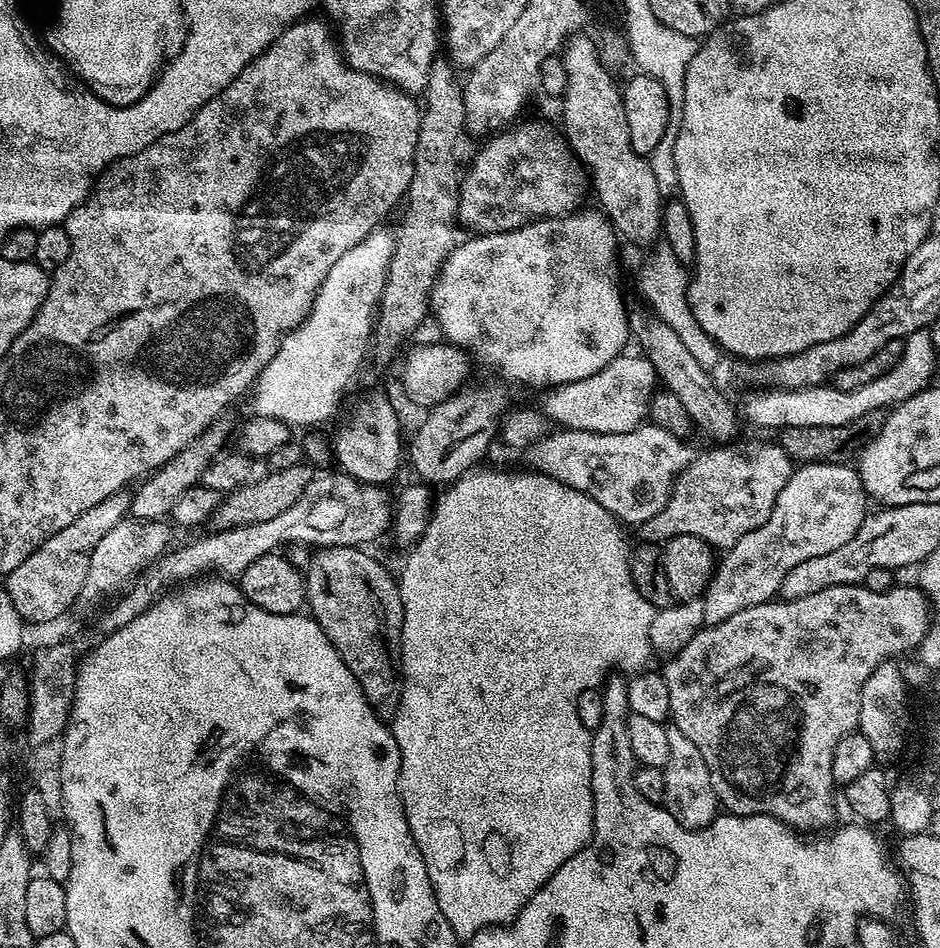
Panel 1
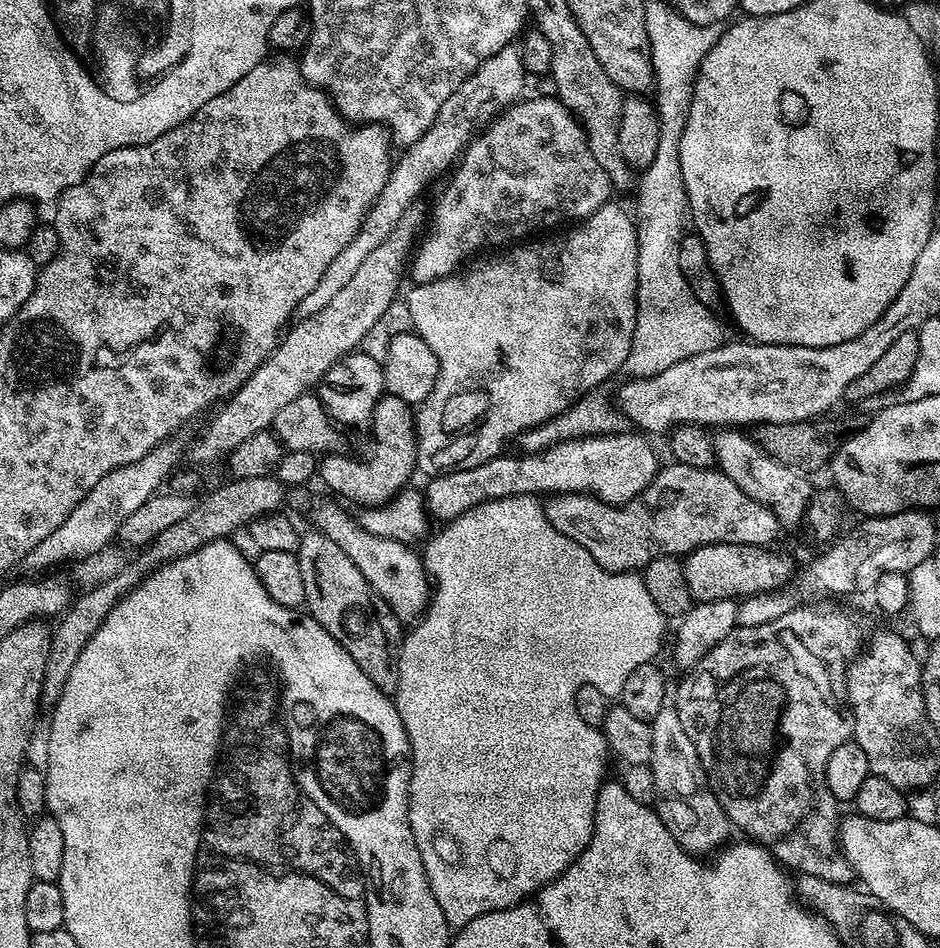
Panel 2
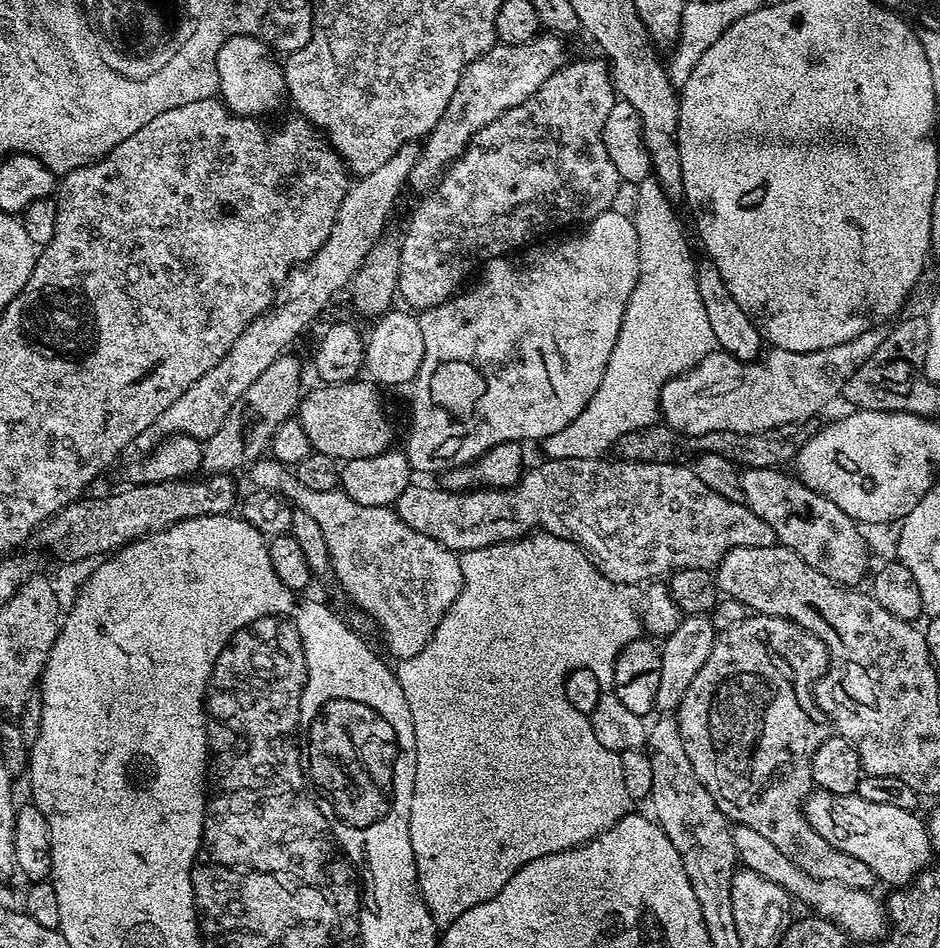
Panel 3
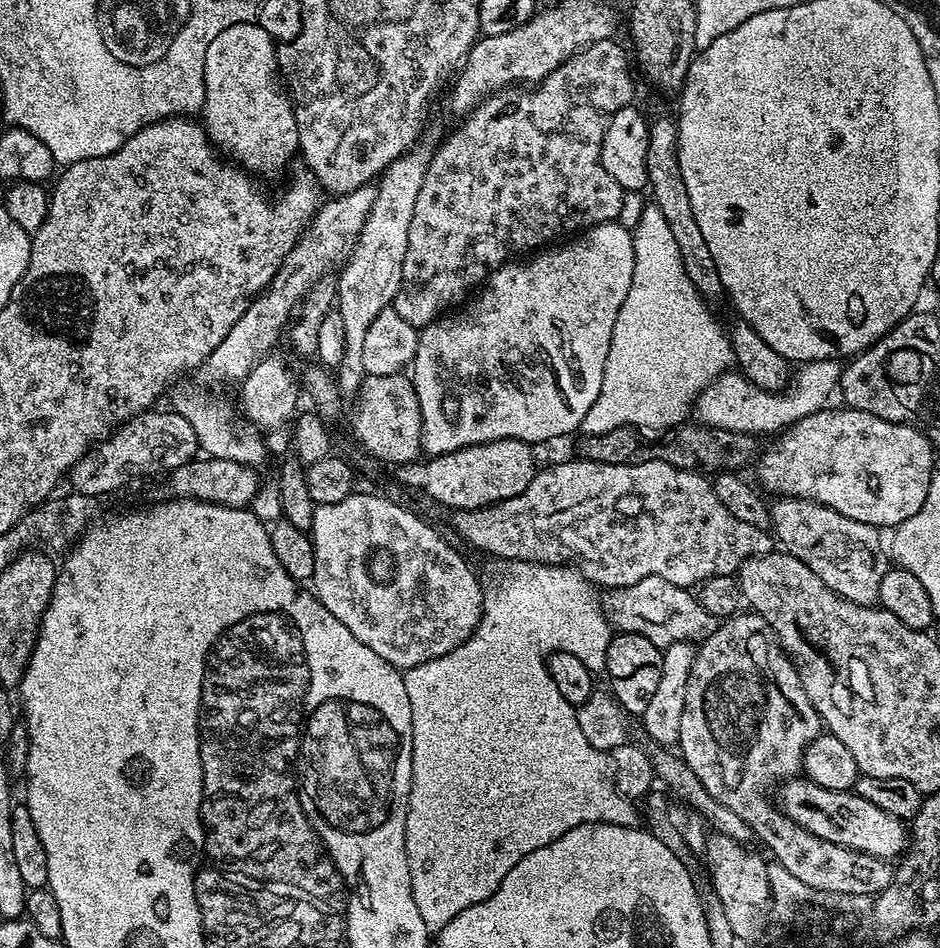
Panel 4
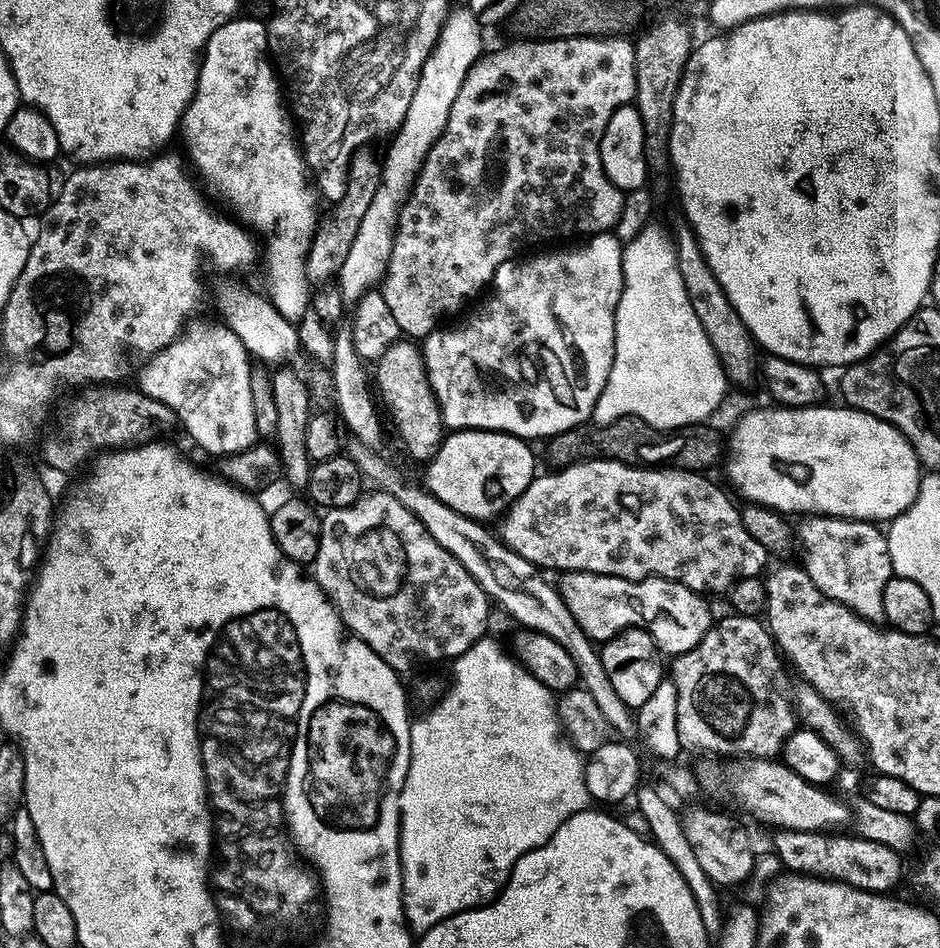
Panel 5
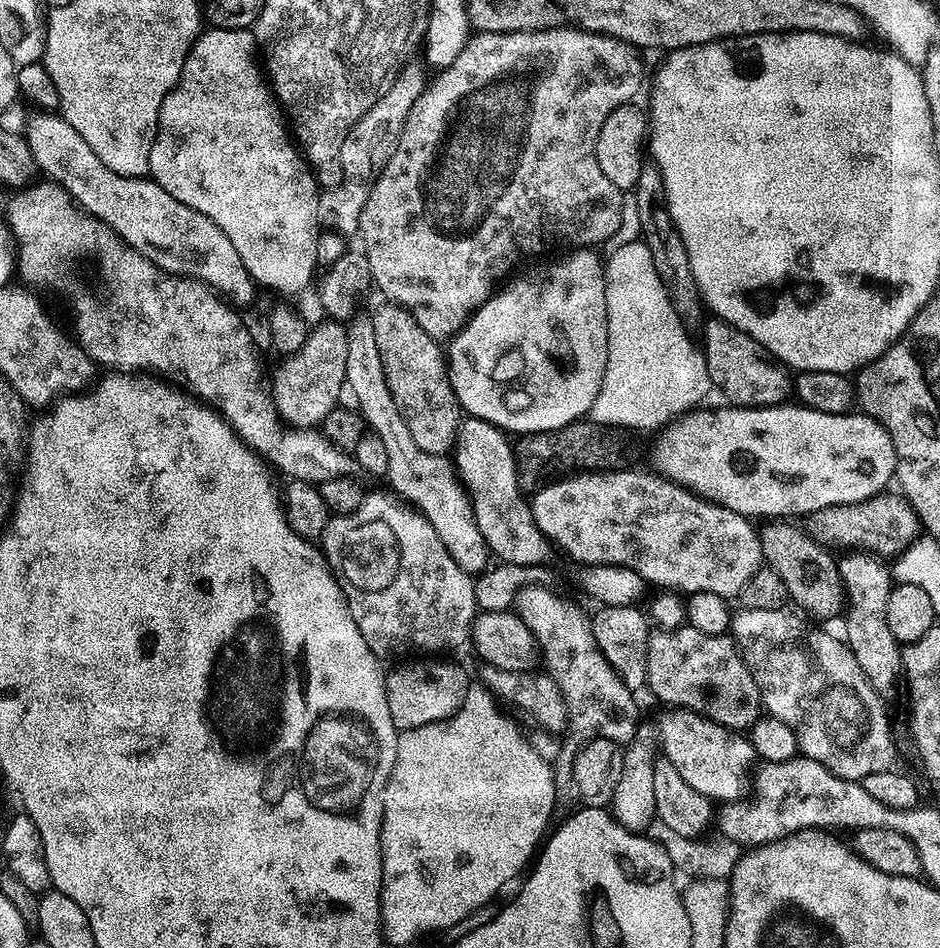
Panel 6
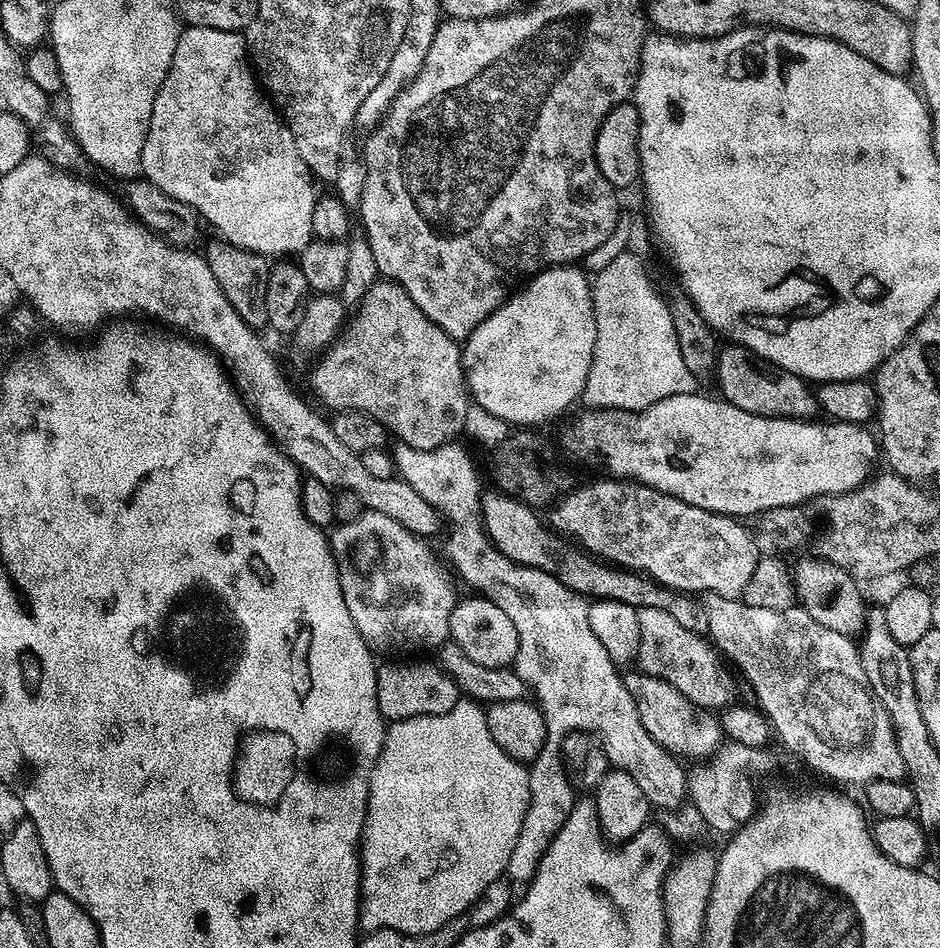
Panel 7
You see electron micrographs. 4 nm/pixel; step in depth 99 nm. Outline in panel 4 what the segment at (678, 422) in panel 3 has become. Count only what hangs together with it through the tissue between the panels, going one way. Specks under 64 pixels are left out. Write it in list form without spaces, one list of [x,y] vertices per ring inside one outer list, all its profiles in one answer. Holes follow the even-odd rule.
[[[810,360],[803,365],[804,368],[800,373],[791,377],[787,388],[782,392],[767,392],[758,386],[754,386],[739,371],[729,370],[722,376],[717,376],[715,380],[710,381],[705,388],[700,391],[696,397],[694,405],[694,416],[699,423],[709,428],[721,428],[722,430],[730,430],[731,432],[750,432],[753,434],[761,434],[760,432],[777,433],[785,426],[797,424],[802,418],[806,418],[810,414],[821,411],[825,407],[824,404],[831,398],[840,386],[840,374],[842,364],[840,360]]]

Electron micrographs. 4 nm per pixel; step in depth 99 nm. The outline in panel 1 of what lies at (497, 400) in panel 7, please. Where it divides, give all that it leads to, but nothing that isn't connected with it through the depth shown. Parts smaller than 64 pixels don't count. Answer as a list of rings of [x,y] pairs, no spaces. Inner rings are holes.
[[[577,211],[575,214],[566,216],[555,216],[549,220],[535,220],[533,224],[522,226],[518,230],[509,232],[489,232],[487,234],[476,234],[465,242],[457,243],[452,253],[446,258],[446,262],[440,268],[440,276],[432,288],[432,299],[430,301],[430,312],[436,316],[436,324],[444,331],[443,339],[447,343],[455,344],[463,349],[469,357],[481,360],[488,368],[501,372],[508,380],[517,380],[528,388],[540,388],[547,390],[557,388],[570,382],[578,382],[582,378],[590,378],[590,374],[598,374],[602,366],[614,362],[614,358],[625,351],[624,348],[630,344],[630,333],[628,331],[628,309],[626,300],[620,297],[620,284],[616,281],[616,240],[617,233],[612,227],[608,217],[596,212]],[[461,390],[456,395],[451,396],[446,402],[442,402],[438,406],[434,406],[425,416],[424,421],[420,424],[420,429],[412,436],[412,445],[407,445],[406,456],[412,459],[412,468],[417,472],[419,479],[429,486],[448,486],[453,480],[456,480],[463,472],[468,472],[471,468],[477,467],[481,463],[480,460],[488,452],[492,440],[498,436],[498,418],[500,408],[491,400],[487,394],[480,390],[478,392],[468,392],[469,390]]]

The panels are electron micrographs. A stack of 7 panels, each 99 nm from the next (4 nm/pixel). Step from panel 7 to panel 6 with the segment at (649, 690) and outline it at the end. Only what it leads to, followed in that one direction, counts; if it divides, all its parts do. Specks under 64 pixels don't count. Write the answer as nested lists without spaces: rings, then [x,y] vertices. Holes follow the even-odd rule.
[[[668,710],[664,718],[658,723],[659,733],[662,735],[662,756],[667,763],[682,774],[686,786],[698,790],[706,799],[719,802],[736,802],[748,795],[748,775],[752,772],[752,767],[758,764],[758,757],[751,739],[747,735],[731,728],[724,728],[714,721],[697,715],[696,712],[687,710]]]

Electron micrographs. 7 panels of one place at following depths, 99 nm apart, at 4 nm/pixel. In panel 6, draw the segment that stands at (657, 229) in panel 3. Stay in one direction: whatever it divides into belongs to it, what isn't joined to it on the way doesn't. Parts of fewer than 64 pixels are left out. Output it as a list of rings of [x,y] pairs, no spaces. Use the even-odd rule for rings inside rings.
[[[639,239],[626,242],[626,246],[607,253],[604,265],[604,277],[607,280],[606,314],[608,315],[608,357],[606,374],[602,374],[602,386],[598,398],[594,398],[590,418],[595,424],[606,424],[610,428],[629,430],[628,428],[656,428],[677,421],[686,412],[693,411],[708,392],[713,391],[710,370],[706,370],[706,358],[701,345],[692,341],[689,325],[674,308],[674,302],[658,278],[654,266],[654,257],[650,255],[650,246]]]

